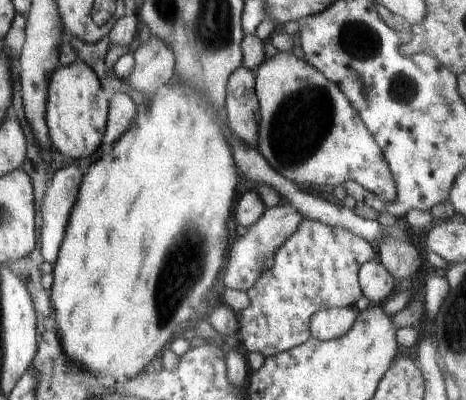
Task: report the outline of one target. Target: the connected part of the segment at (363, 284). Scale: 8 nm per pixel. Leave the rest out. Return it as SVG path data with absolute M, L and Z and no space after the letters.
M376 260L362 264L358 270L357 278L362 295L372 305L383 305L395 292L394 278Z

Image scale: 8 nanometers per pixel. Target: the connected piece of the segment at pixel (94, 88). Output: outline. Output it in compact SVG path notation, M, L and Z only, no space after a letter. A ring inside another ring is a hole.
M83 63L58 67L50 76L45 122L52 148L62 156L84 159L101 147L109 114L109 95L100 78L101 74Z

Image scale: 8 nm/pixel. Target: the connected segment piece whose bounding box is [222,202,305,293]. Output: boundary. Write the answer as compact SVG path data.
M282 202L278 206L265 208L264 213L258 221L243 236L235 239L227 247L227 255L224 264L223 280L224 285L231 290L238 290L247 293L260 278L261 273L265 270L264 259L270 258L274 252L296 232L298 224L304 220L304 216L292 208L290 204Z

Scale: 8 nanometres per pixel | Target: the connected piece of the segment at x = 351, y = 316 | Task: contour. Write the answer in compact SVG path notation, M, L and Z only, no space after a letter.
M358 308L320 309L310 319L310 335L317 342L336 340L344 336L358 320Z

